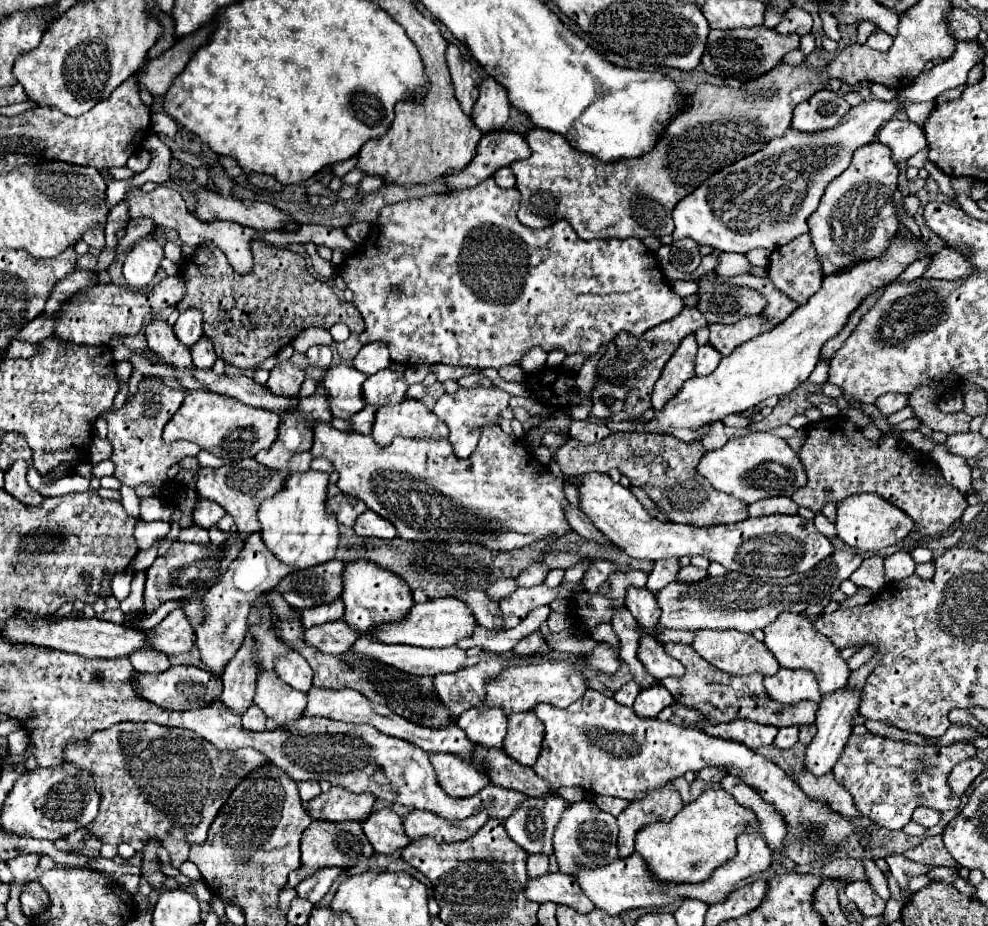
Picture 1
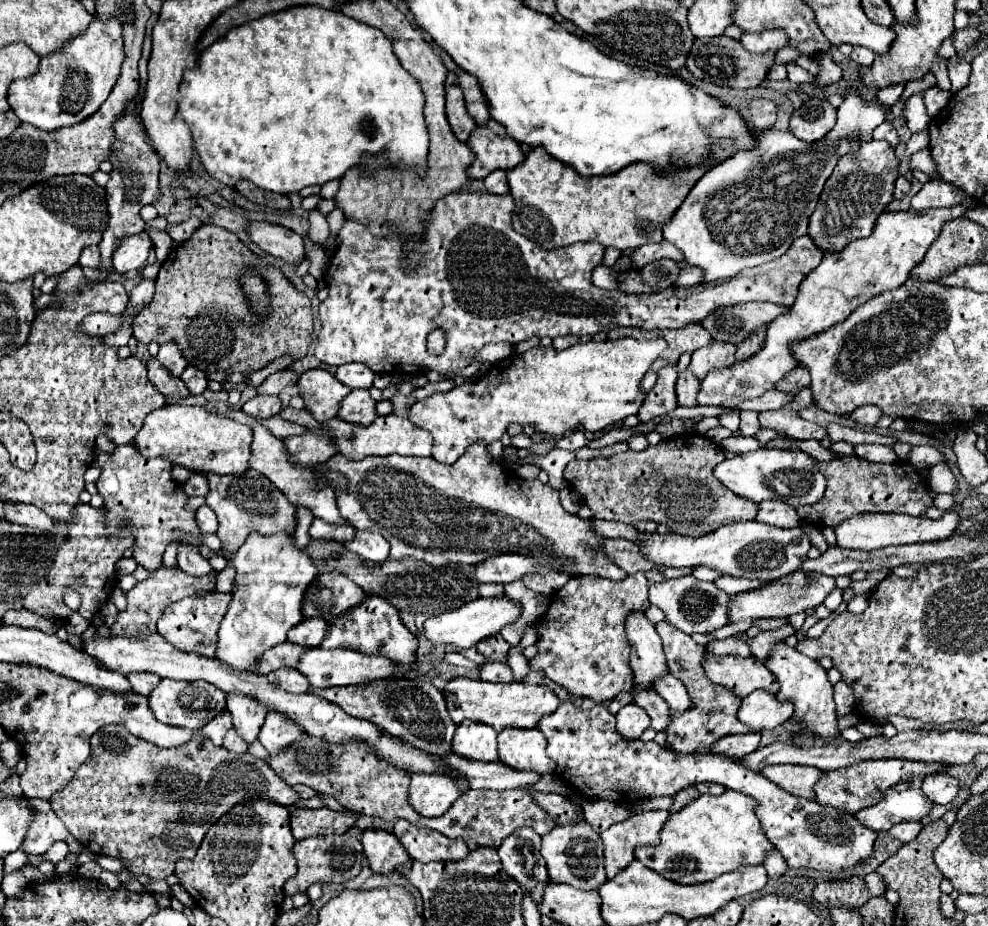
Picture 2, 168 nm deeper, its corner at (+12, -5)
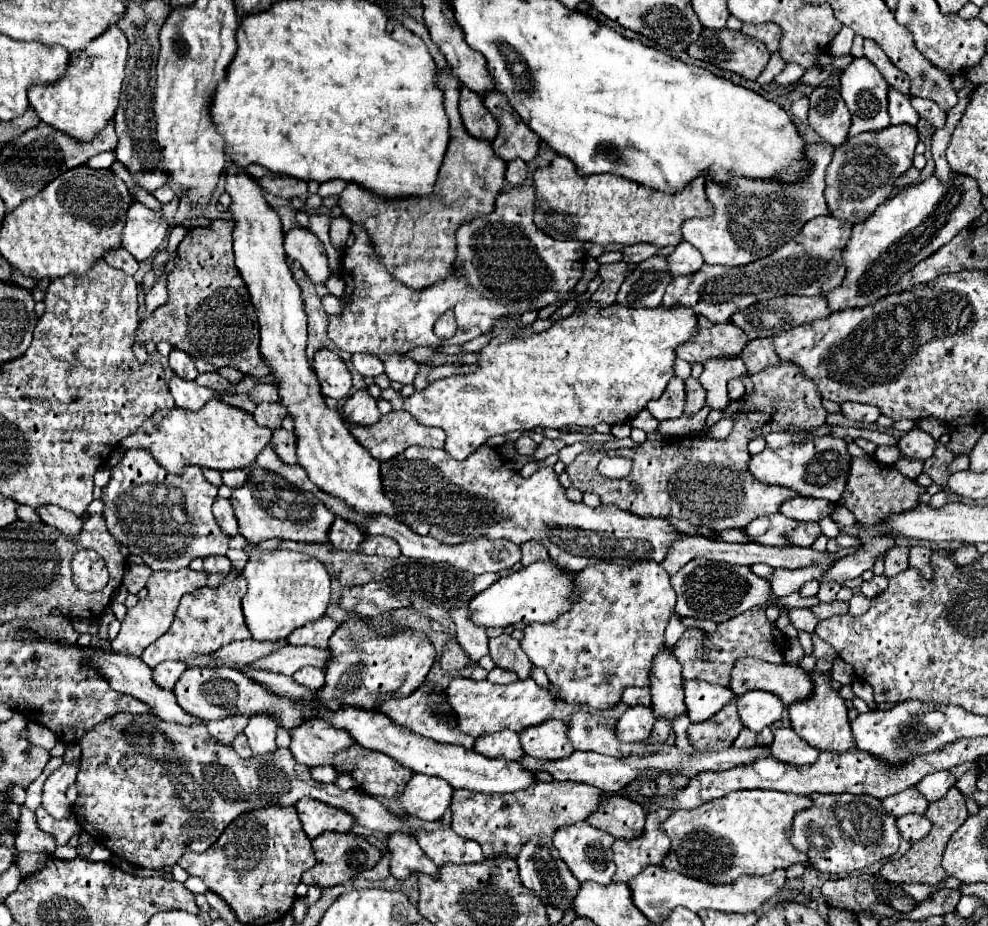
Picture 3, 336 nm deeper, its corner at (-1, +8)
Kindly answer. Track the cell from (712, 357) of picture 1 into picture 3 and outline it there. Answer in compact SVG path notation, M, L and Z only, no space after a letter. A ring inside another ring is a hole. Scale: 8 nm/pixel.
M689 376L685 380L685 392L687 392L687 404L685 404L685 416L693 416L697 414L703 406L705 406L705 388L701 386L701 382L693 376Z

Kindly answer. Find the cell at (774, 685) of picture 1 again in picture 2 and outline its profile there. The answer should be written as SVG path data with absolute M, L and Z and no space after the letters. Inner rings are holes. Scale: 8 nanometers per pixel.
M754 691L742 699L738 719L752 731L772 731L792 717L792 703L780 703L776 695L768 691Z

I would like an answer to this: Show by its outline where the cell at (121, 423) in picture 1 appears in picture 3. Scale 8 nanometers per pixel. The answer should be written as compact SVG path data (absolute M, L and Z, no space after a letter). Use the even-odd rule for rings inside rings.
M127 450L119 464L111 468L111 480L103 488L105 510L109 532L129 548L131 554L145 558L151 570L175 570L189 566L193 558L205 558L209 554L225 554L229 550L229 536L223 534L211 514L211 504L217 498L217 486L209 484L199 466L185 466L181 474L171 474L157 464L149 450ZM167 558L181 558L181 564L165 564Z

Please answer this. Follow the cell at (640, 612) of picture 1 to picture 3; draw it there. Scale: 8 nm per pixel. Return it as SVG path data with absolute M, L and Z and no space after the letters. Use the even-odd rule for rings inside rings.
M663 644L661 652L653 658L653 668L649 674L649 688L655 716L665 716L673 720L673 716L685 712L683 704L683 676L681 664L673 656L673 648Z

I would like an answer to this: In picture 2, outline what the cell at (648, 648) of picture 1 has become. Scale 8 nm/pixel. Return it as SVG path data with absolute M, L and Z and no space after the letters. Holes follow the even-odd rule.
M670 673L666 677L662 677L660 681L656 681L656 691L660 693L660 697L670 705L670 709L674 711L686 711L688 707L692 707L692 699L688 697L688 691L684 689L684 685L672 677Z

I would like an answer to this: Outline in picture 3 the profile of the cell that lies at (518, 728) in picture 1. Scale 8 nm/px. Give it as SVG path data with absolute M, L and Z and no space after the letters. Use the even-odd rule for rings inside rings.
M549 718L537 726L529 726L519 732L525 754L545 760L557 760L573 754L573 746L565 736L565 722Z

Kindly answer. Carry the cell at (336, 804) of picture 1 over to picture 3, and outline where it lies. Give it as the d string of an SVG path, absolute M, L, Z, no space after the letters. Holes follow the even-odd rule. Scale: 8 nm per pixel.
M301 798L295 808L301 818L303 830L311 840L327 830L349 832L355 824L355 818L349 812L343 812L341 808L333 808L329 804L321 804L311 798Z

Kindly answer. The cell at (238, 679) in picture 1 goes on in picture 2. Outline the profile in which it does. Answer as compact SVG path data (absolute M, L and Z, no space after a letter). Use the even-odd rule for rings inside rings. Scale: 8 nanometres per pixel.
M226 711L226 713L220 713L218 717L214 717L208 725L204 725L204 727L202 727L202 733L204 733L216 747L220 747L226 731L228 731L230 727L232 727L232 717L230 717L230 713Z

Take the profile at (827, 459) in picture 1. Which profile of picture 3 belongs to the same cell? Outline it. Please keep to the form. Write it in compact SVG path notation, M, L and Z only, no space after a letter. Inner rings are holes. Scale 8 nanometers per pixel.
M873 456L869 458L853 458L849 468L849 480L841 498L841 506L853 512L855 520L863 526L871 526L883 520L887 514L911 510L919 504L919 496L927 492L925 486L919 486L913 478L903 476L895 466L885 466L877 462Z

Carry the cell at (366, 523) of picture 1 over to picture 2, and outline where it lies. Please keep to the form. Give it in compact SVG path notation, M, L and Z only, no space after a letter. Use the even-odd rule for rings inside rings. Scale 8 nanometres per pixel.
M358 531L354 541L346 545L348 551L358 553L362 559L372 561L372 563L384 563L384 559L388 559L388 551L390 551L390 543L380 537L380 533L372 533L372 531Z

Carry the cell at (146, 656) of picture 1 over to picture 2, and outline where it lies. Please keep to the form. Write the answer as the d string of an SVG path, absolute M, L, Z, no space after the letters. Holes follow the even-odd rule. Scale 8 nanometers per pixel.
M130 673L128 681L136 693L148 697L148 693L160 683L160 677L152 675L152 673Z

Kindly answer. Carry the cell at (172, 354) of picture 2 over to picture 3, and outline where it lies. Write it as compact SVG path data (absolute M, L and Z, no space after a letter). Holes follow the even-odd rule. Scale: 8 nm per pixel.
M179 348L171 350L171 354L169 354L169 366L171 366L171 370L177 376L181 376L185 380L195 380L197 374L199 374L197 368L195 368L195 364L193 364L193 358L187 352L179 350Z

